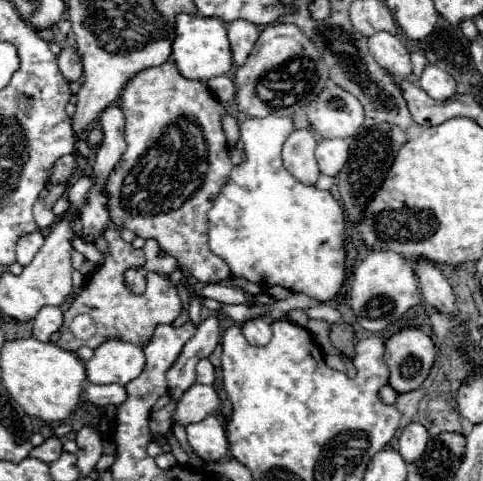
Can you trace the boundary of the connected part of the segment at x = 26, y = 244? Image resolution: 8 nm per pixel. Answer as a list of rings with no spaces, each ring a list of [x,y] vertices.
[[[39,232],[23,236],[19,240],[19,258],[17,258],[17,262],[21,266],[27,266],[33,260],[33,256],[39,252],[41,246],[43,246],[43,236]]]

